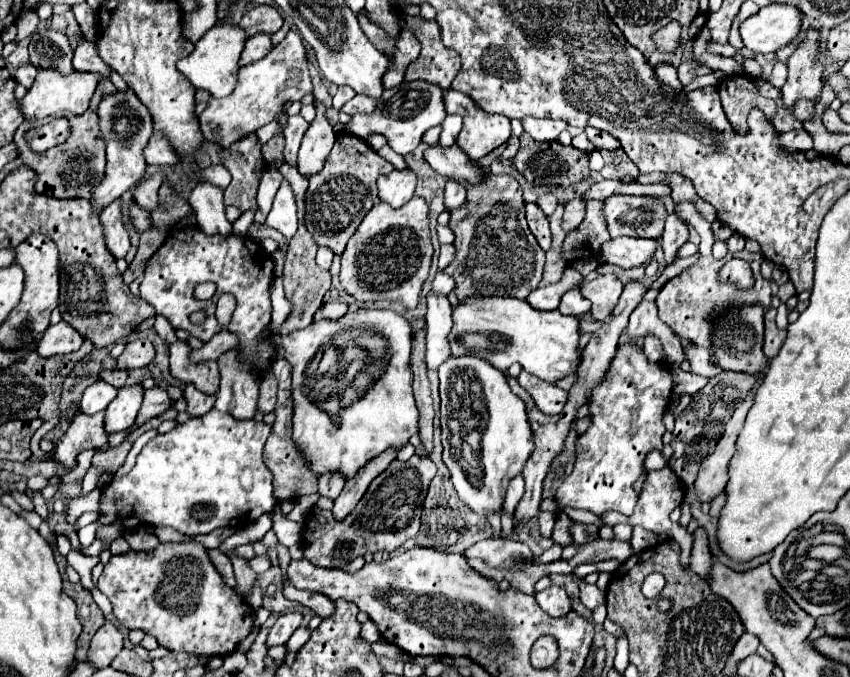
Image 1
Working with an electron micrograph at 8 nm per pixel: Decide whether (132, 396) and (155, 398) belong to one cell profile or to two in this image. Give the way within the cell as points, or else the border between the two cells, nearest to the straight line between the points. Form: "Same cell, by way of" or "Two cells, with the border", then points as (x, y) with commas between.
Two cells, with the border (132, 427), (136, 421), (137, 415), (139, 414), (140, 406), (143, 402), (143, 393), (145, 389)

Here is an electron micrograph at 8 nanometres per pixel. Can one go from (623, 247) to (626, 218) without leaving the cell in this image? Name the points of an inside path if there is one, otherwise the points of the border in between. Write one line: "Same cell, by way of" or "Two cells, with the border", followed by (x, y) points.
Two cells, with the border (610, 239), (626, 236), (634, 238), (655, 239)

